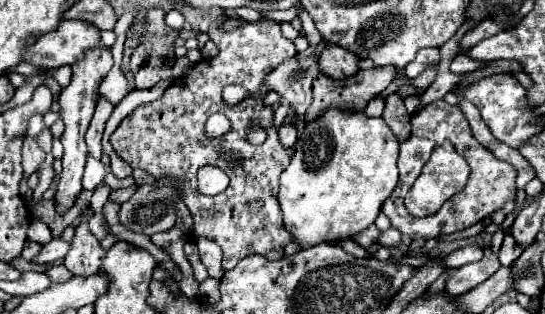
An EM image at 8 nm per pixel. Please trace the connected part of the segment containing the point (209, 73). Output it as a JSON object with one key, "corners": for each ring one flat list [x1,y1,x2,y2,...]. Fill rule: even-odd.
{"corners":[[224,19,220,21,220,23,214,23,214,25,210,25,210,29,208,29,208,33,210,33,210,39,216,43,216,47,220,49,218,51,218,55,214,57,214,59,202,59,200,63,196,63,196,67,194,67,194,71,192,73,188,73,186,77,180,77,180,79,176,79,166,91,164,91,164,95,160,97,160,99,156,99,156,101,152,101,152,103,144,103,144,105,140,105,140,107,136,107,126,119,122,119,122,123,118,125,118,129,110,135,110,143,112,143,112,147,114,147,114,151,132,167,132,169,142,169,142,171,148,171,150,175,154,175,154,177,166,177,166,175,170,175,170,177,178,177,180,181,182,181,182,189,184,189,184,203,186,203,186,207,188,207,188,211,192,213,192,217,194,217,194,235,202,235,202,237,208,237,208,239,212,239,214,243,218,243,220,247,222,247,222,253,224,253,224,257,222,257,222,267,228,271,228,269,232,269,232,267,236,267,236,263,240,261,240,259,244,259,244,257,248,257,248,255,254,255,254,253,258,253,258,255,264,255,266,259,280,259,282,255,284,255,284,247,292,241,290,239,290,233,282,227,284,223,282,223,282,211,280,211,280,205,278,205,278,187,280,187,280,173,288,167,288,163,290,163,290,159,292,159,292,149,286,149,286,147,282,147,280,145,280,141,278,141,278,135,276,135,276,131,274,131,274,125,272,125,272,111,270,111,270,147,260,147,260,145,252,145,250,141,248,141,248,125,250,125,250,121,252,121,252,117,260,117,260,111,262,111,262,103,260,101,254,101,252,97,246,97,246,99,242,99,238,105,226,105,224,103,224,99,222,99,222,89,226,87,226,85,242,85,244,89,248,89,252,95,264,95,266,93,266,87,262,87,262,79,266,77,266,73,270,73,272,69,276,69,284,59,288,59,288,57,294,57,296,55,296,47,294,47,294,43,290,41,290,39,286,39,284,35,282,35,282,31,280,31,280,23,276,23,276,21,268,21,268,19,264,19,264,21,256,21,256,23,242,23,242,27,240,29,236,29,236,31,228,31,228,33,222,33,220,31,220,27,222,27,222,23,224,23],[214,113,222,113,222,115,226,115,228,119,230,119,230,123,232,123,232,131,228,131,226,135,220,135,220,137,206,137,206,131,204,131,204,125,206,125,206,119,210,117,210,115,214,115],[204,165,214,165,214,167,218,167,218,169,222,169,228,177,230,177,230,185,228,185,228,189,224,191,224,193,218,193,216,197,208,197,208,195,202,195,202,193,198,193,198,179,196,179,196,173,198,173,198,169,200,167,204,167]]}

